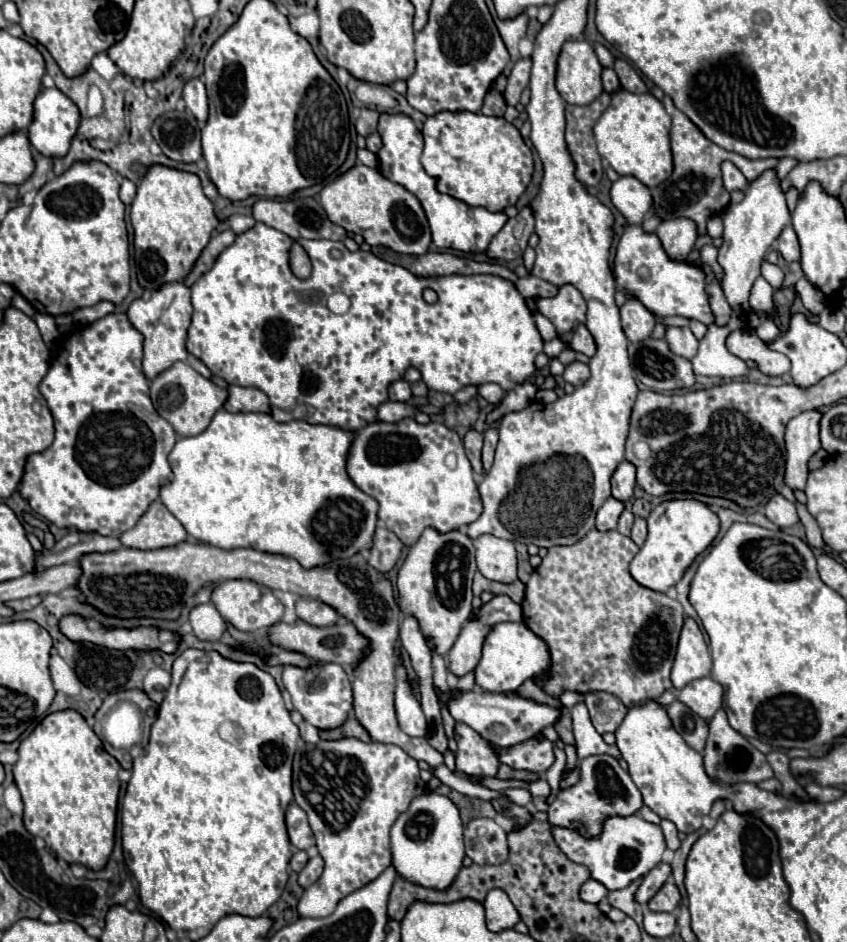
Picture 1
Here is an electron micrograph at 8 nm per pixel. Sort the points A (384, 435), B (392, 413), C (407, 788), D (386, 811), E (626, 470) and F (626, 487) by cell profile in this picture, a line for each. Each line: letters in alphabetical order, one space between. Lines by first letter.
A
B
C D
E F

